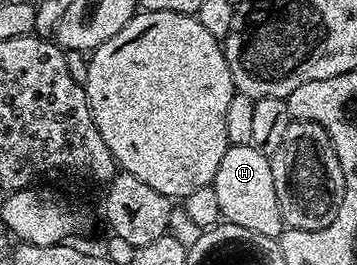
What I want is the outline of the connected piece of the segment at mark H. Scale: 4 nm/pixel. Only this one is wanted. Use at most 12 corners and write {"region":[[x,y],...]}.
{"region":[[229,146],[210,184],[223,222],[279,240],[272,161]]}

